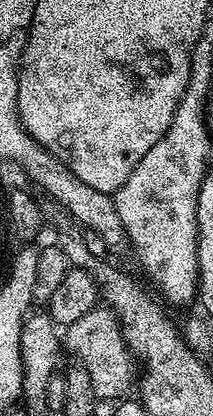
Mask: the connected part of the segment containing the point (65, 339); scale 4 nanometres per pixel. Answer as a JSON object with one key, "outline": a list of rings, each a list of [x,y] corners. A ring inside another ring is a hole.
{"outline":[[[100,304],[94,310],[85,312],[81,320],[73,320],[73,324],[66,327],[61,342],[66,353],[68,350],[75,357],[72,359],[89,372],[89,380],[93,384],[96,399],[115,398],[114,400],[119,400],[130,395],[127,394],[130,390],[132,393],[137,382],[137,366],[123,339],[123,329],[119,326],[118,316],[106,305]]]}

